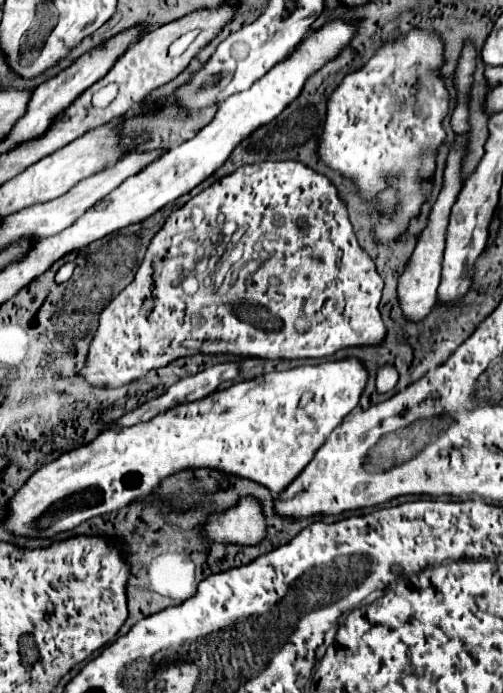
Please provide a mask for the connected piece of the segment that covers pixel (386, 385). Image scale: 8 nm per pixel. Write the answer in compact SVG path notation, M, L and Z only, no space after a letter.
M382 365L376 371L376 390L383 394L394 389L398 383L398 371L394 365Z

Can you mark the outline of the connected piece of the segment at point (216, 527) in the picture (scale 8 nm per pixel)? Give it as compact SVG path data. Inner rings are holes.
M240 501L236 507L221 513L210 512L203 526L206 541L234 541L242 545L256 545L266 535L266 519L262 515L262 507L258 501Z

